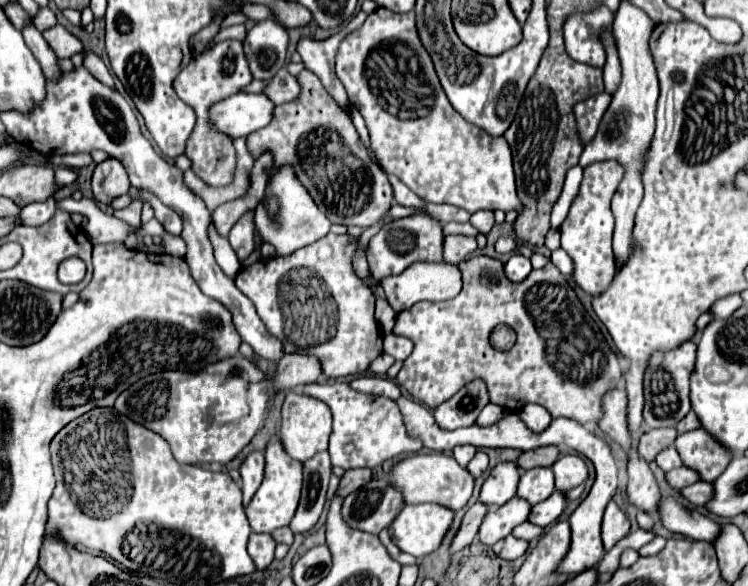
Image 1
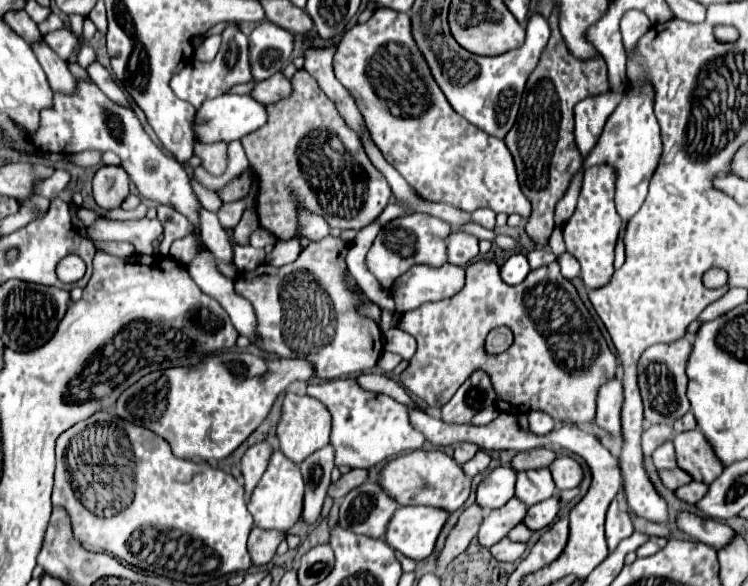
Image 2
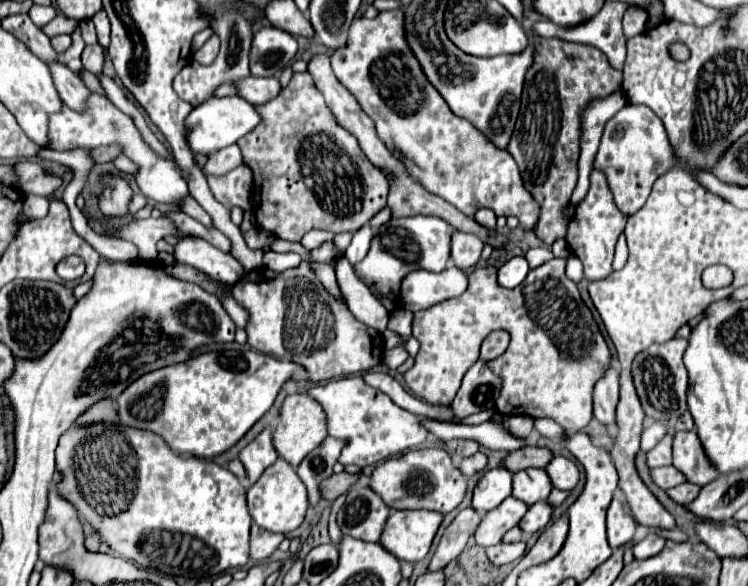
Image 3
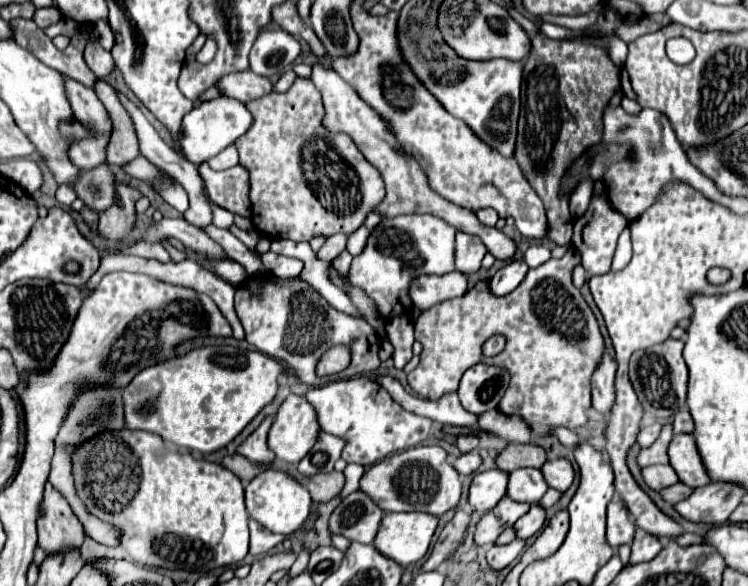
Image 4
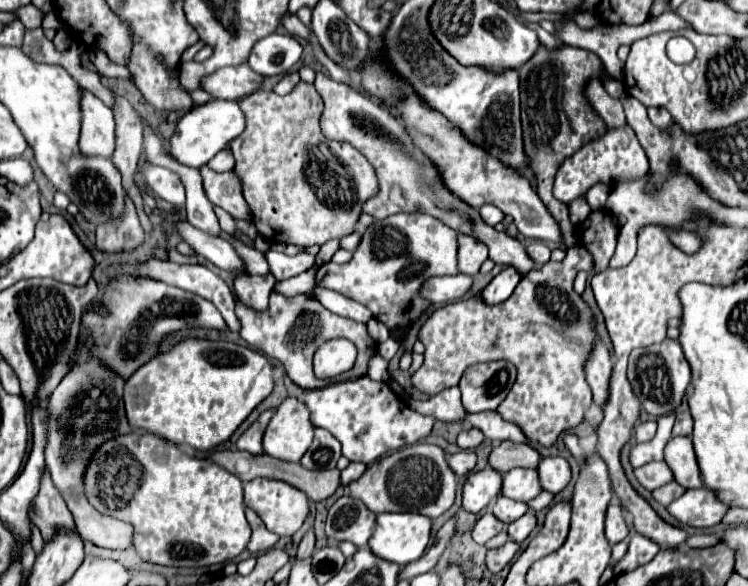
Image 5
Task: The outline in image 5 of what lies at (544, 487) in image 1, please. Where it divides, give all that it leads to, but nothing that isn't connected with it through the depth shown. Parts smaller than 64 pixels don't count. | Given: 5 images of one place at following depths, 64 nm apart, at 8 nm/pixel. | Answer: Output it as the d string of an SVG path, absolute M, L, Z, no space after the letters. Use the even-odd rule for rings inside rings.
M514 468L504 476L504 496L518 500L518 502L530 502L542 492L540 478L536 470L526 468Z

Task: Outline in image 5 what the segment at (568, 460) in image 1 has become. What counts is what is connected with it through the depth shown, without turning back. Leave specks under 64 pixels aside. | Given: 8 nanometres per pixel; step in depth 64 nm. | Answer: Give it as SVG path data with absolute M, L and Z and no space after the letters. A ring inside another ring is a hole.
M556 456L556 458L544 458L540 462L538 476L544 490L558 494L568 486L572 472L570 472L570 464L564 458Z

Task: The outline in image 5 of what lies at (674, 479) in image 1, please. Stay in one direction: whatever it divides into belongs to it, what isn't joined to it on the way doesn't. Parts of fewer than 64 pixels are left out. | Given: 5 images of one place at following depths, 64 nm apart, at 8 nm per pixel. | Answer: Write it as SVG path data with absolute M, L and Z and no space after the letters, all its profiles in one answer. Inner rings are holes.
M652 462L652 464L646 464L646 466L640 466L634 470L636 478L640 480L640 484L648 490L654 490L654 488L660 488L668 482L674 480L674 474L672 470L668 468L666 462Z

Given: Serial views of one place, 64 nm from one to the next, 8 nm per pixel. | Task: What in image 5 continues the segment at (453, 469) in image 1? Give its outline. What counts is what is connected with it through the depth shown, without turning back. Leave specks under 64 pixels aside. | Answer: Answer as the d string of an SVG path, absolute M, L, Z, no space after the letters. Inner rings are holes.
M412 444L372 462L366 472L350 484L350 494L358 496L372 512L414 512L438 518L456 500L456 474L446 462L444 450L434 444Z

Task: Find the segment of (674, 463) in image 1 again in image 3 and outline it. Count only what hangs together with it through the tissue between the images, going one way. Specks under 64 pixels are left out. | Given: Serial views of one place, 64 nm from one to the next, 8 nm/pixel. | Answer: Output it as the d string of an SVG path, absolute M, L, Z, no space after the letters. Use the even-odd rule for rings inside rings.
M666 434L656 448L648 452L648 466L658 468L658 466L670 466L672 464L672 434Z

